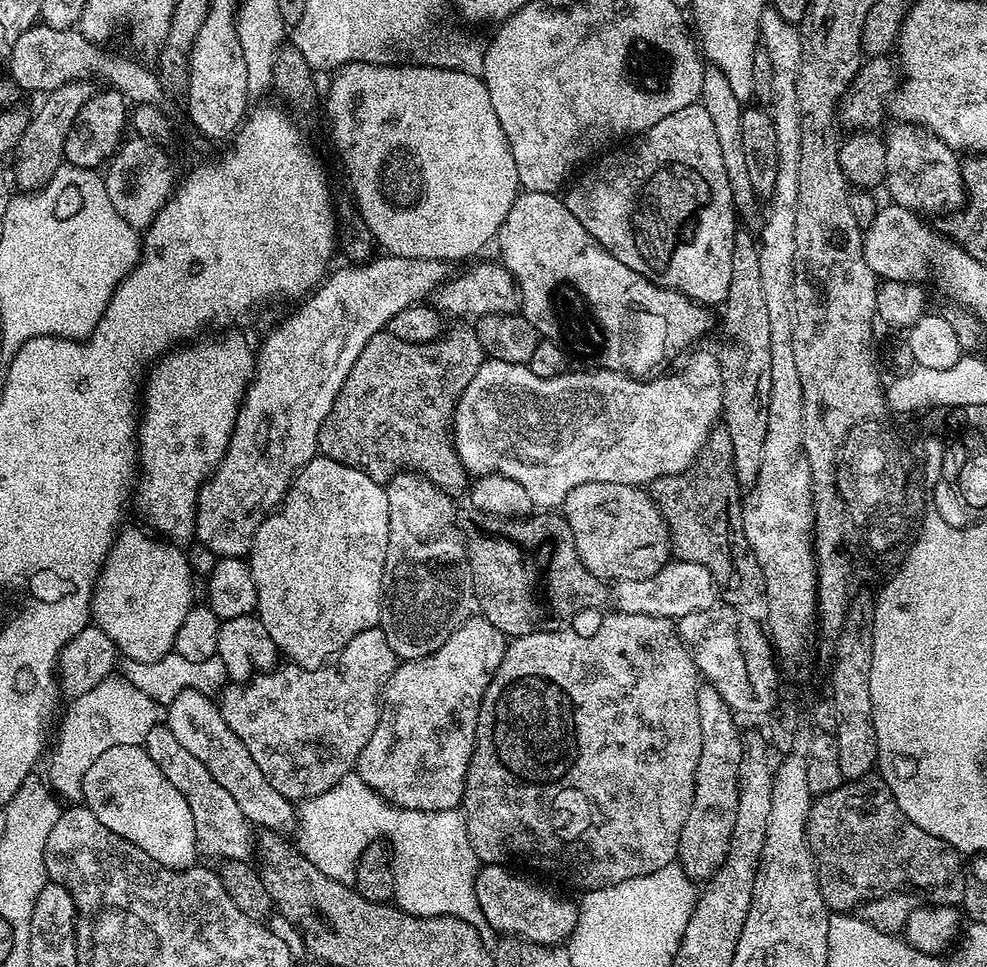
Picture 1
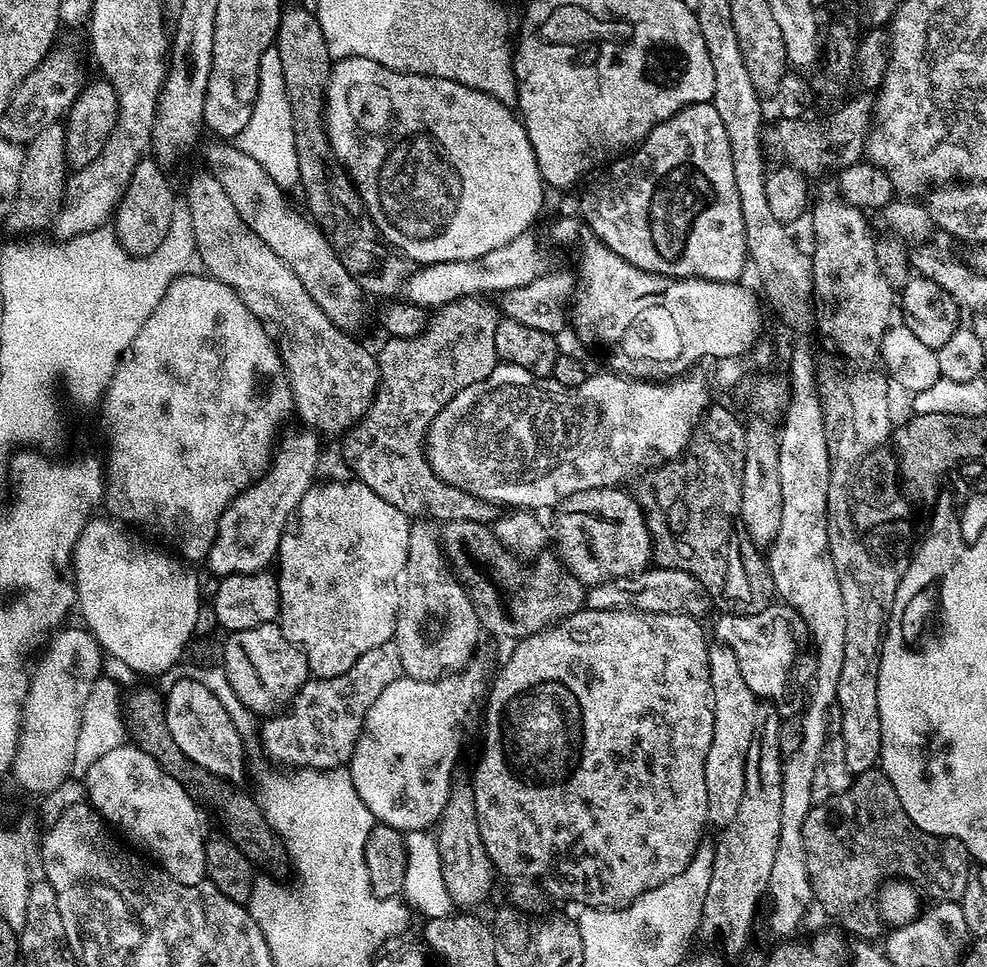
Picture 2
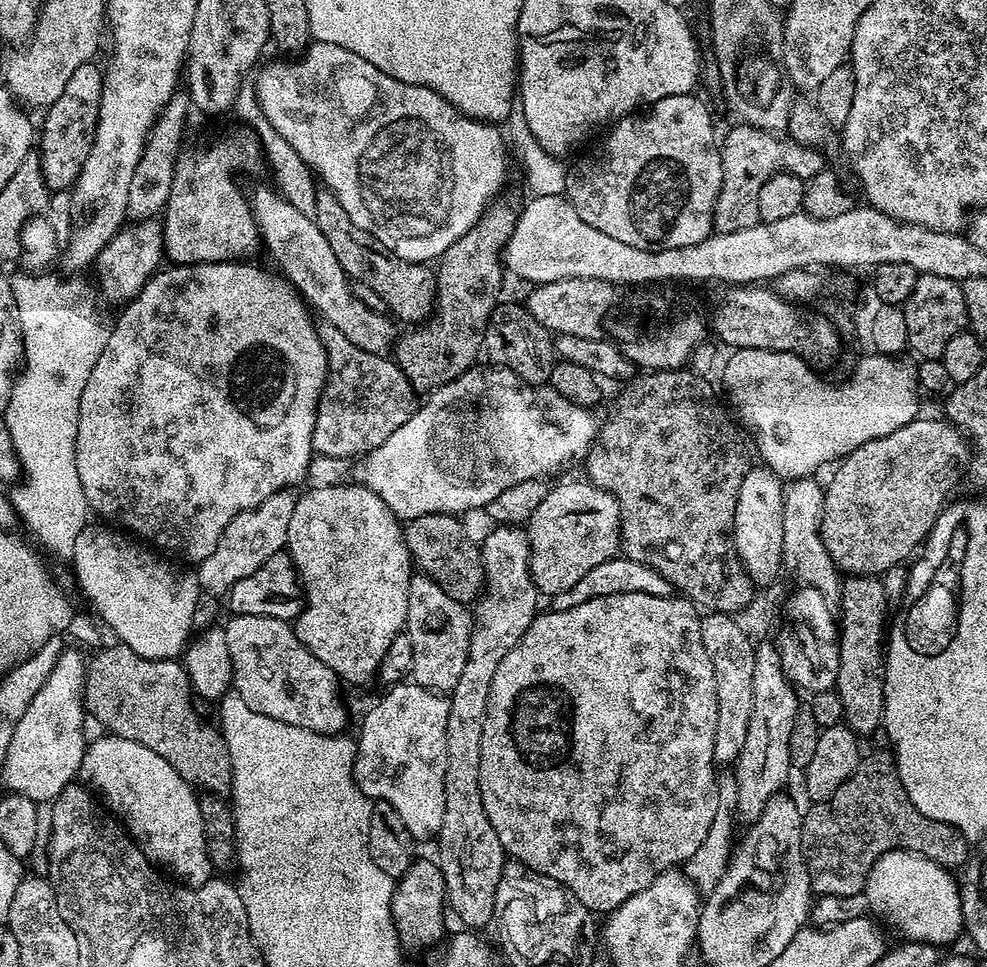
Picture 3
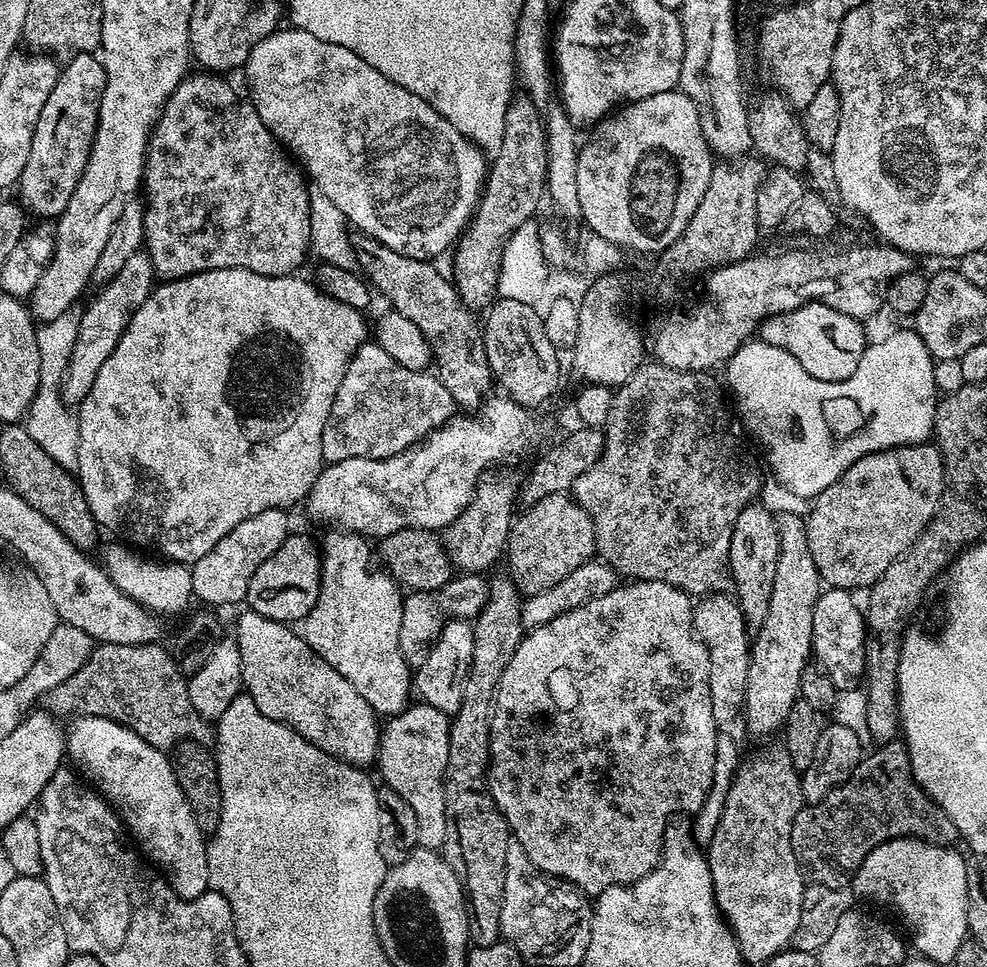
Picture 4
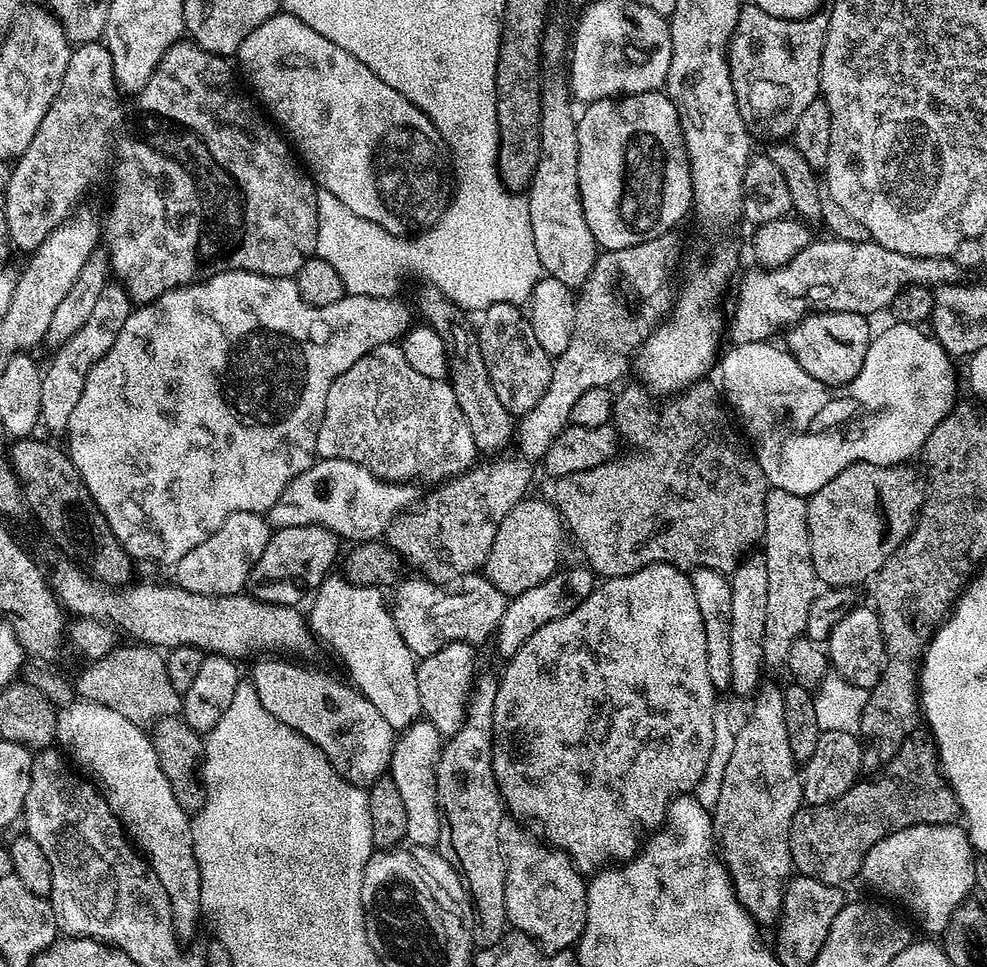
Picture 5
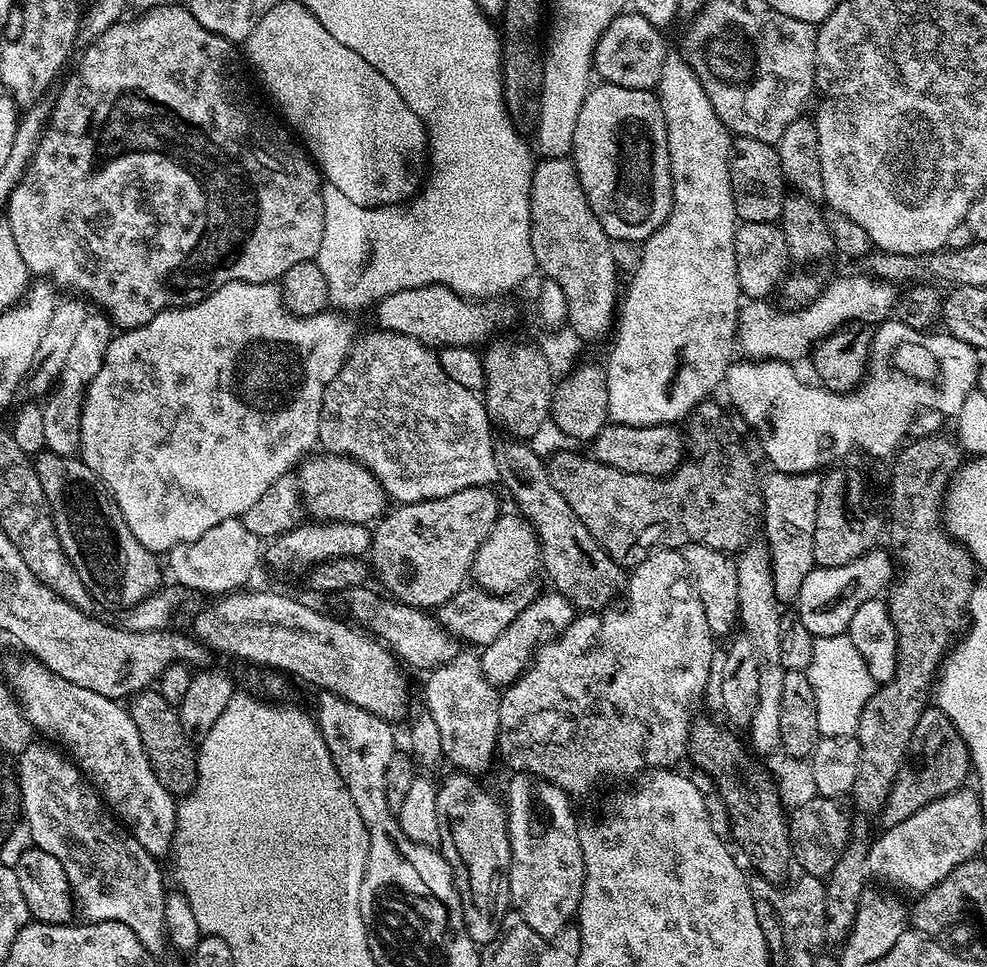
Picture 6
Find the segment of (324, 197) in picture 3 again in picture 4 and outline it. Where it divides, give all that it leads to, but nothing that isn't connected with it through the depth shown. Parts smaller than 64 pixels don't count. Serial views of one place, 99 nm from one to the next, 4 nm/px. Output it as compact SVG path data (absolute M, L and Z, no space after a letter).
M360 238L359 241L357 239L354 244L354 251L356 264L368 271L369 277L367 276L367 279L370 281L371 287L379 295L381 292L392 303L389 305L395 311L401 312L406 318L410 318L410 322L414 322L422 329L427 329L428 324L436 324L433 326L432 332L430 328L430 343L435 367L440 367L438 378L442 382L442 386L446 386L446 390L452 395L452 401L455 405L460 407L461 404L464 407L461 409L479 409L489 395L487 393L488 386L491 383L493 384L494 377L484 353L484 333L481 321L472 317L475 315L461 300L453 281L447 275L444 277L434 265L427 264L429 262L427 259L418 256L401 256L400 253L390 250L385 244L381 244L379 240Z

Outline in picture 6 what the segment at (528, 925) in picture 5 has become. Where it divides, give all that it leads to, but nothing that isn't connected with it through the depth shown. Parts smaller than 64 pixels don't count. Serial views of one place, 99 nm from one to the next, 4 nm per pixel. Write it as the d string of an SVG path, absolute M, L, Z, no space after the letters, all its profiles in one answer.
M520 774L508 788L506 811L508 813L508 841L512 851L512 865L508 871L508 895L510 904L538 934L555 938L563 928L569 927L577 919L580 911L580 899L584 889L584 859L580 845L582 833L576 825L576 816L572 813L570 798L560 788L550 782L538 780L534 776Z

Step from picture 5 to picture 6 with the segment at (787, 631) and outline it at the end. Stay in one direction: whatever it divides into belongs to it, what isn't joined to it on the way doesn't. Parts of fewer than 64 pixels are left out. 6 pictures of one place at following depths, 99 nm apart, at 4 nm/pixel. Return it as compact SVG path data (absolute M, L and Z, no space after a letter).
M775 470L769 471L769 476L766 475L762 480L762 499L764 502L764 510L762 513L762 536L766 541L766 547L770 554L770 562L772 563L772 577L774 578L774 594L777 601L784 602L784 600L795 601L802 590L802 582L805 581L806 576L810 574L813 568L817 567L816 559L814 558L814 518L818 518L818 494L820 493L821 477L816 474L805 474L803 476L792 476L788 472L777 472Z

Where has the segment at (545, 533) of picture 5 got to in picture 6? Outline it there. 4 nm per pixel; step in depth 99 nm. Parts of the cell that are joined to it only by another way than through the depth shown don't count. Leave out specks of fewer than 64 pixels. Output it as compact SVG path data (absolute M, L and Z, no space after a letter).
M501 514L492 525L490 534L482 542L482 546L478 550L478 554L472 563L472 570L470 573L470 580L475 587L480 588L484 592L492 593L495 596L511 596L519 593L522 588L526 587L532 580L532 575L535 572L541 571L542 565L540 563L540 539L536 536L536 530L532 523L525 520L519 514Z

